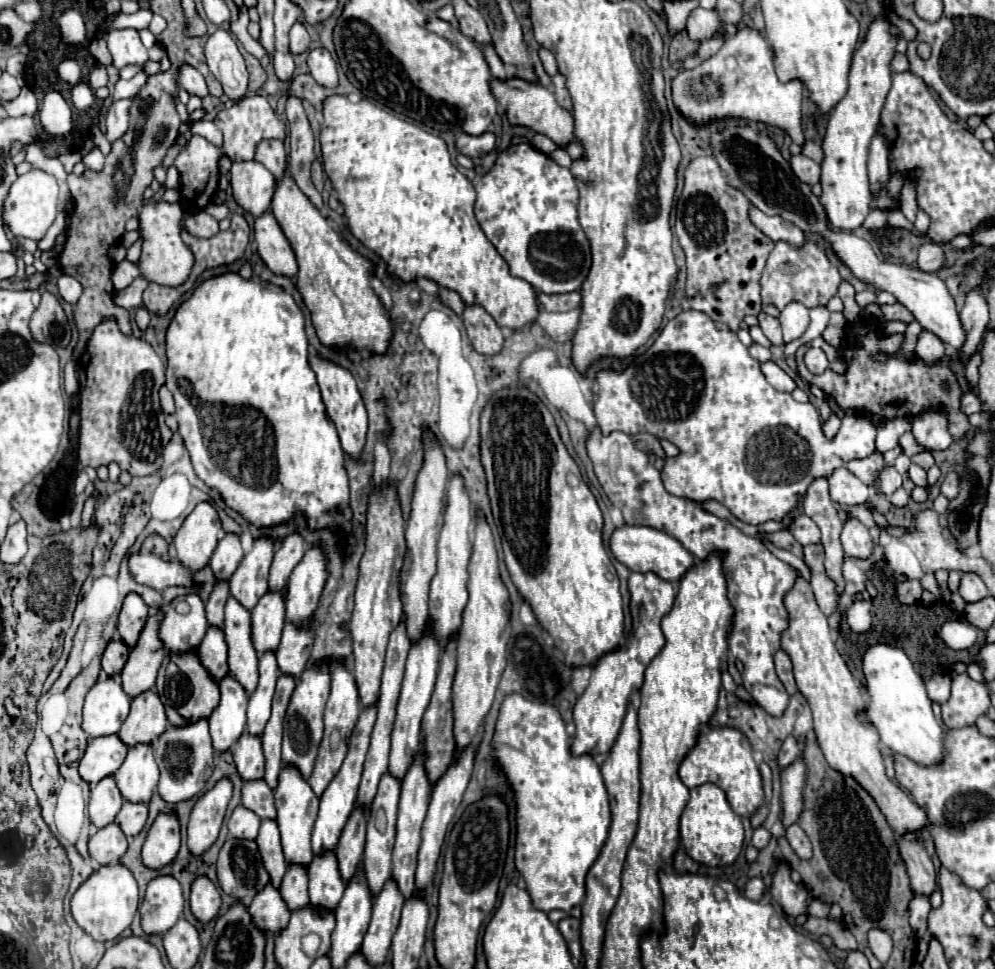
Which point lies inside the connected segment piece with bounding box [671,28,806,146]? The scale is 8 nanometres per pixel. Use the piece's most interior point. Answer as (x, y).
(739, 81)

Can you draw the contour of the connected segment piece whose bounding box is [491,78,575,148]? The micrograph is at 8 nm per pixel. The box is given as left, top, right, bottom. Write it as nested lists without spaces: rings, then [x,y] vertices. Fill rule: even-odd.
[[[493,78],[491,90],[493,90],[493,96],[497,98],[497,102],[501,106],[507,106],[507,118],[509,118],[511,124],[527,126],[527,128],[531,128],[539,134],[545,134],[559,148],[565,148],[567,144],[571,144],[575,140],[573,112],[567,110],[567,108],[561,108],[561,104],[557,104],[553,92],[549,92],[541,84],[531,84],[531,82],[525,82],[525,80],[519,80],[519,78],[511,78],[507,82],[499,82],[499,80]]]

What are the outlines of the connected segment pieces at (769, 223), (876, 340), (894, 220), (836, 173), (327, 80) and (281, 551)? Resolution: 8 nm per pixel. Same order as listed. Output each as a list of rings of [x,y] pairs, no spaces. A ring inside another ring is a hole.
[[[753,204],[749,208],[749,220],[773,242],[783,240],[793,246],[801,246],[805,242],[805,234],[795,224],[789,224],[789,220],[781,220],[781,216],[765,216],[765,212],[761,212]]]
[[[857,318],[853,322],[853,326],[849,326],[849,330],[847,330],[845,344],[831,346],[823,336],[819,336],[809,344],[799,346],[795,360],[797,360],[799,376],[803,380],[811,382],[811,384],[817,384],[823,390],[823,394],[833,398],[837,402],[837,406],[845,412],[851,412],[855,416],[867,416],[869,414],[869,416],[879,416],[881,420],[887,420],[887,418],[913,418],[913,416],[919,416],[921,412],[925,412],[925,410],[935,410],[935,412],[941,412],[947,418],[949,434],[951,434],[953,440],[965,438],[971,430],[971,424],[969,424],[969,416],[961,412],[963,392],[961,392],[957,376],[951,368],[951,358],[943,356],[935,364],[927,364],[919,356],[901,358],[901,356],[897,356],[897,352],[903,348],[903,342],[905,342],[905,334],[883,336],[869,322],[865,322],[863,318]],[[807,346],[823,348],[829,362],[843,360],[847,364],[845,374],[837,374],[831,368],[827,368],[819,376],[811,374],[803,364],[803,354],[807,352]],[[875,352],[889,354],[889,362],[881,364],[881,362],[871,360],[871,356]],[[943,380],[947,380],[951,384],[949,392],[945,392],[941,388]]]
[[[899,208],[889,210],[889,220],[887,220],[887,224],[889,224],[891,228],[903,228],[903,230],[909,230],[913,236],[923,236],[923,234],[915,228],[915,224],[909,222],[909,220],[903,216],[903,212],[901,212]]]
[[[883,18],[871,22],[865,42],[855,50],[849,88],[843,100],[831,110],[827,132],[823,138],[823,162],[821,162],[821,186],[823,194],[819,196],[827,220],[837,230],[855,230],[863,224],[869,214],[869,176],[867,176],[867,152],[873,134],[877,132],[881,110],[891,88],[891,70],[889,62],[895,52],[897,38],[889,34],[889,24]]]
[[[325,48],[311,50],[307,56],[307,66],[309,66],[309,72],[317,84],[321,84],[325,88],[335,88],[339,84],[337,64],[331,58],[329,50],[325,50]]]
[[[291,534],[275,550],[275,558],[269,570],[269,592],[285,592],[293,568],[303,560],[307,550],[305,540],[299,534]]]

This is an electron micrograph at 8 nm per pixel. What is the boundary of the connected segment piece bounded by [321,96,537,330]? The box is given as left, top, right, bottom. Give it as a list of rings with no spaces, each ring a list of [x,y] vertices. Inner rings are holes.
[[[347,96],[327,98],[323,116],[323,168],[339,194],[339,202],[345,206],[349,230],[357,240],[387,262],[389,272],[399,276],[403,282],[431,278],[439,286],[455,290],[465,304],[483,306],[499,326],[507,326],[511,330],[519,330],[537,318],[535,290],[529,282],[509,274],[507,262],[477,224],[473,214],[475,188],[451,164],[447,144],[441,138],[377,108],[367,100],[355,104]]]

